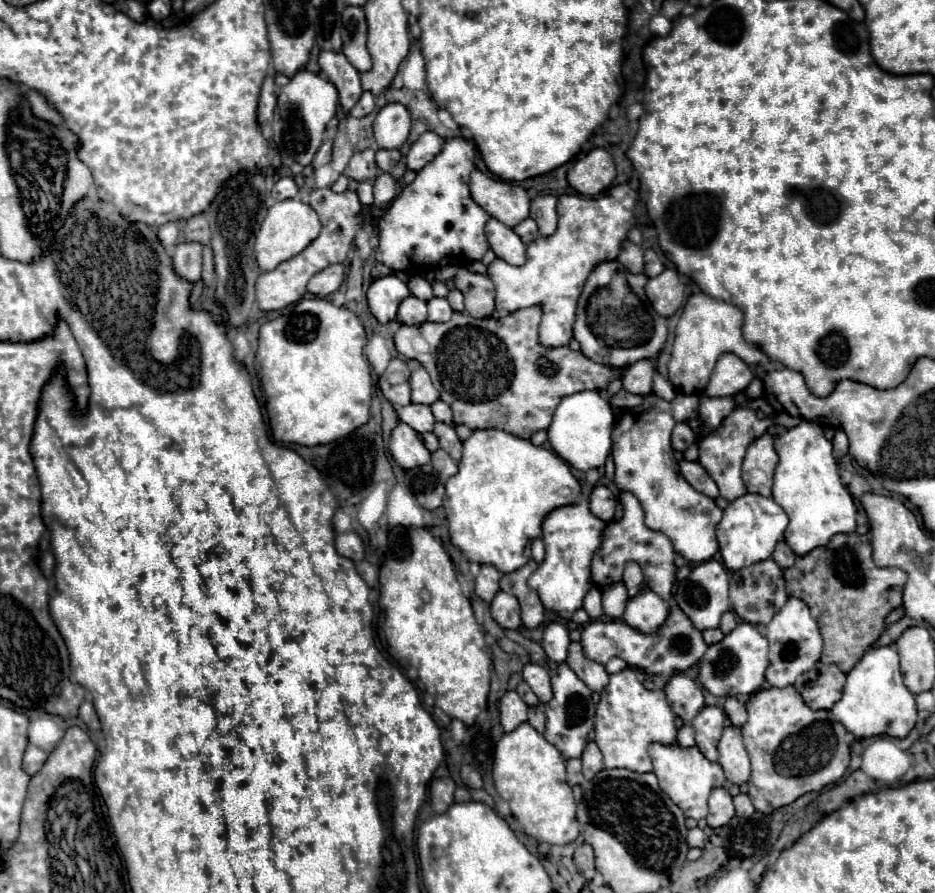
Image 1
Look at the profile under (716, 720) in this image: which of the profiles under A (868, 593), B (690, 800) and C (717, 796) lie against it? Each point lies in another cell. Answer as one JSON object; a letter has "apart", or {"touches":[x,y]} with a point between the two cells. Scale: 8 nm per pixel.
{"A":"apart","B":{"touches":[704,755]},"C":"apart"}

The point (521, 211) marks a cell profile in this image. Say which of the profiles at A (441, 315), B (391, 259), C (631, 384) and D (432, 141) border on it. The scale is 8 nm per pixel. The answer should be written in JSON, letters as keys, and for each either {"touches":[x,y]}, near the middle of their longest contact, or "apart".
{"A":"apart","B":{"touches":[473,199]},"C":"apart","D":"apart"}

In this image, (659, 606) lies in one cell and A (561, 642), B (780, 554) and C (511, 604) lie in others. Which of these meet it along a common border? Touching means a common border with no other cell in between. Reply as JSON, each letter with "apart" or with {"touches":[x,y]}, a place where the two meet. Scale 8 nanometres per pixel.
{"A":"apart","B":"apart","C":"apart"}

